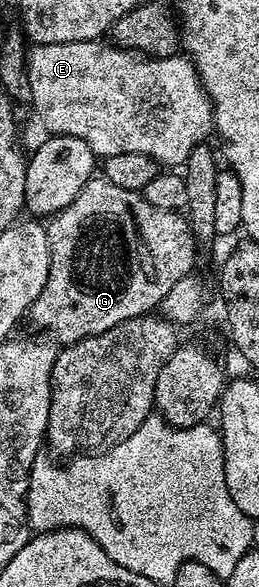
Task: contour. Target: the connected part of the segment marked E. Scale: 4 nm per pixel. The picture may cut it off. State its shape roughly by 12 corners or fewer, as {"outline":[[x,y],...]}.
{"outline":[[35,45],[31,105],[96,158],[179,167],[215,113],[186,56]]}

